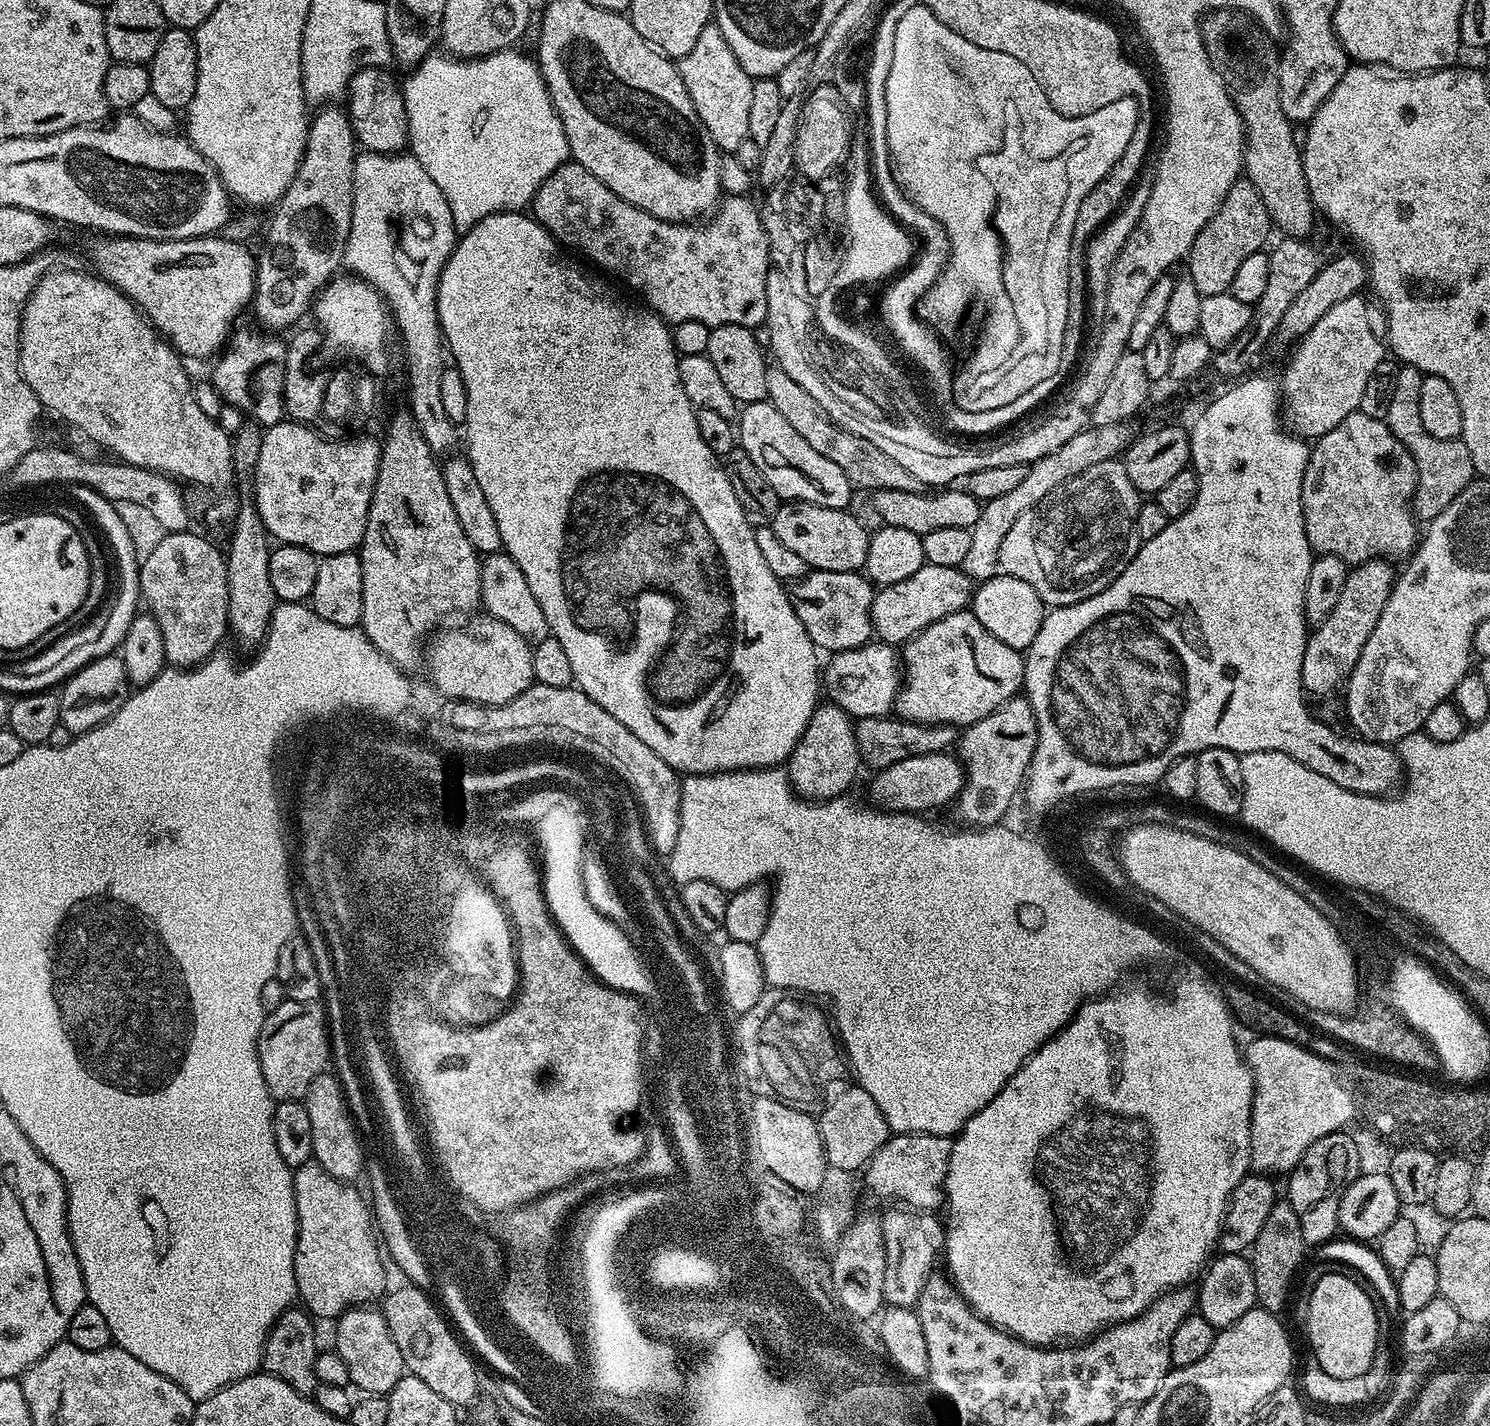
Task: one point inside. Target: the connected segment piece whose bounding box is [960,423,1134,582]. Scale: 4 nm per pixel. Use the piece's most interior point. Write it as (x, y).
(1094, 444)

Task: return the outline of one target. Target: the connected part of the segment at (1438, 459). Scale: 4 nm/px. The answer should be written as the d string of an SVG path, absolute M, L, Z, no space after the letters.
M1397 367L1396 380L1392 383L1390 394L1390 410L1386 410L1384 423L1392 431L1394 438L1398 438L1398 442L1402 442L1402 446L1410 450L1416 463L1416 489L1410 505L1415 519L1420 522L1431 522L1438 514L1442 514L1442 510L1446 510L1446 506L1450 506L1450 502L1454 502L1454 498L1458 498L1458 494L1462 494L1462 490L1466 490L1468 484L1472 483L1474 469L1470 450L1466 450L1463 439L1439 440L1434 438L1434 434L1427 432L1426 426L1422 426L1422 418L1418 414L1418 397L1424 377L1424 373L1417 368Z

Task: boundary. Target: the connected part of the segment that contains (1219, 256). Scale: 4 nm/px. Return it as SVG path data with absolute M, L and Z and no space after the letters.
M1246 178L1236 180L1218 206L1214 218L1210 218L1206 226L1202 226L1198 238L1194 238L1186 257L1186 274L1194 282L1194 286L1198 286L1201 297L1227 292L1242 261L1265 247L1268 231L1273 231L1273 228L1272 219L1268 217L1258 190L1254 190L1254 186Z

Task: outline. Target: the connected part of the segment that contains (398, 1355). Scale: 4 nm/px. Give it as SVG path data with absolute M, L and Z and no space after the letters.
M368 1306L353 1307L335 1321L334 1351L342 1354L342 1362L346 1362L346 1370L350 1370L350 1381L361 1388L361 1393L387 1394L406 1375L406 1369L402 1350L398 1350L398 1342L388 1333L383 1311L371 1312L370 1309Z

